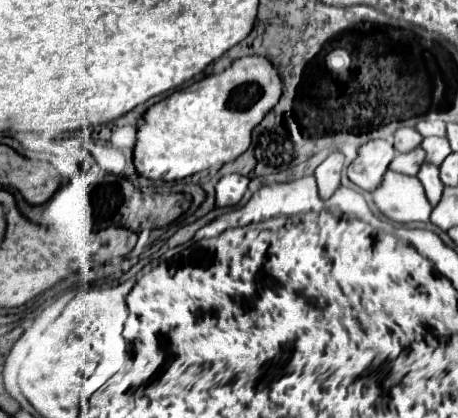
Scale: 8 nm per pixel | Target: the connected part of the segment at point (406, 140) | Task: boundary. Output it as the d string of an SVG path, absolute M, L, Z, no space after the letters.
M399 128L395 132L395 150L397 152L411 152L421 146L423 136L415 128Z

